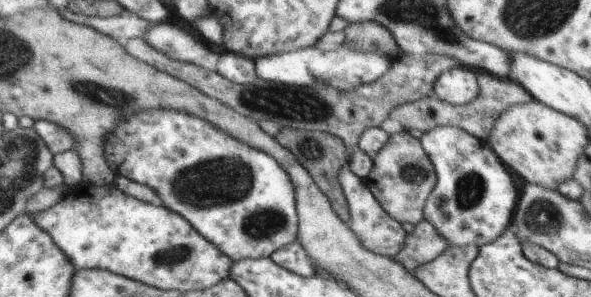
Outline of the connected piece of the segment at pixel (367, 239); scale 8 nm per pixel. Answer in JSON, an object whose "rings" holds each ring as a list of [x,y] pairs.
{"rings":[[[347,166],[340,170],[340,181],[343,184],[347,209],[350,213],[349,227],[355,236],[362,242],[362,245],[372,253],[380,256],[394,257],[401,248],[405,232],[400,224],[392,219],[378,203],[377,199],[370,193],[366,187],[366,181],[353,174]]]}

